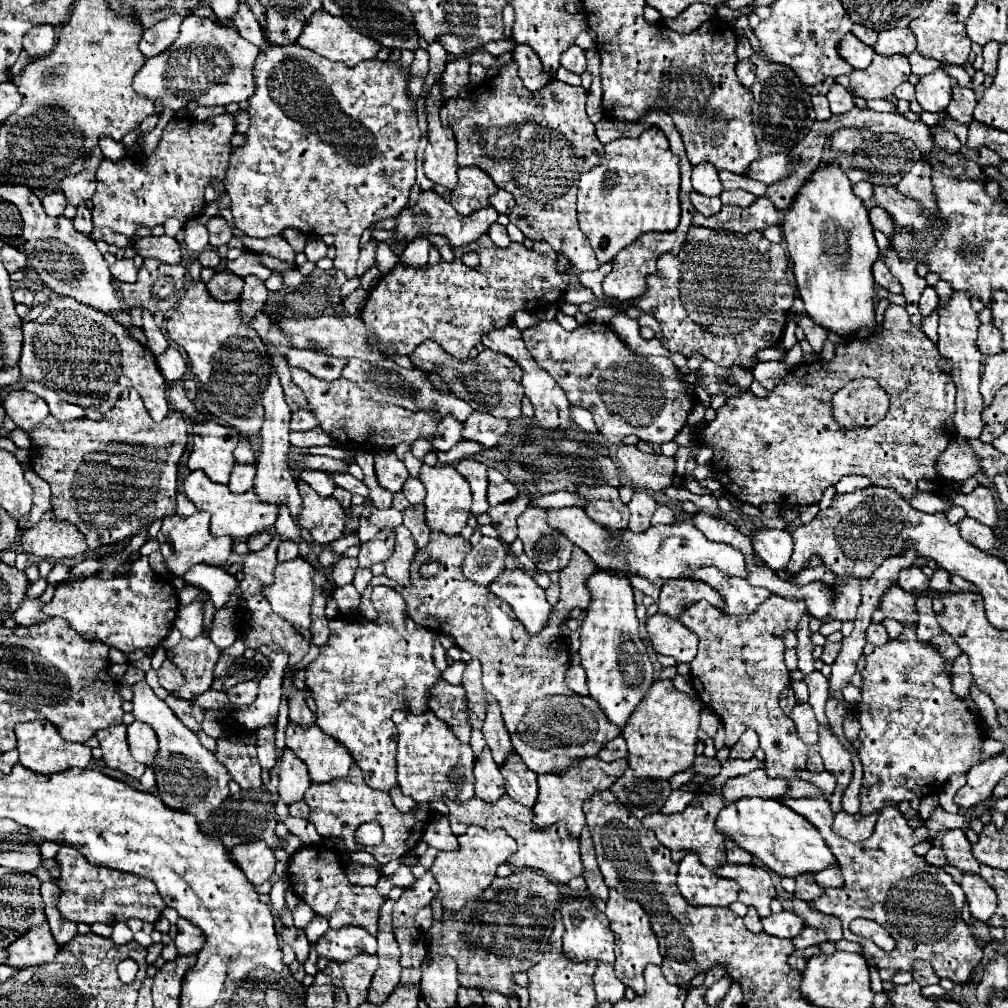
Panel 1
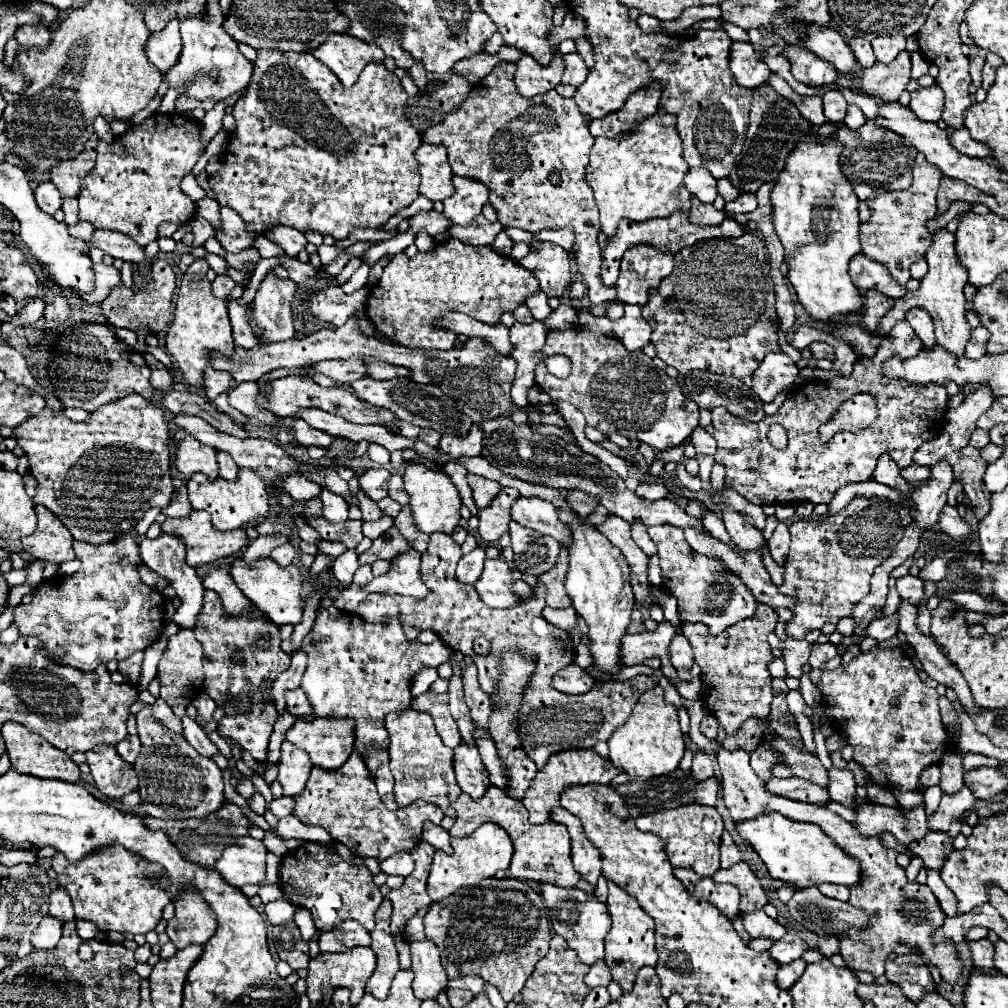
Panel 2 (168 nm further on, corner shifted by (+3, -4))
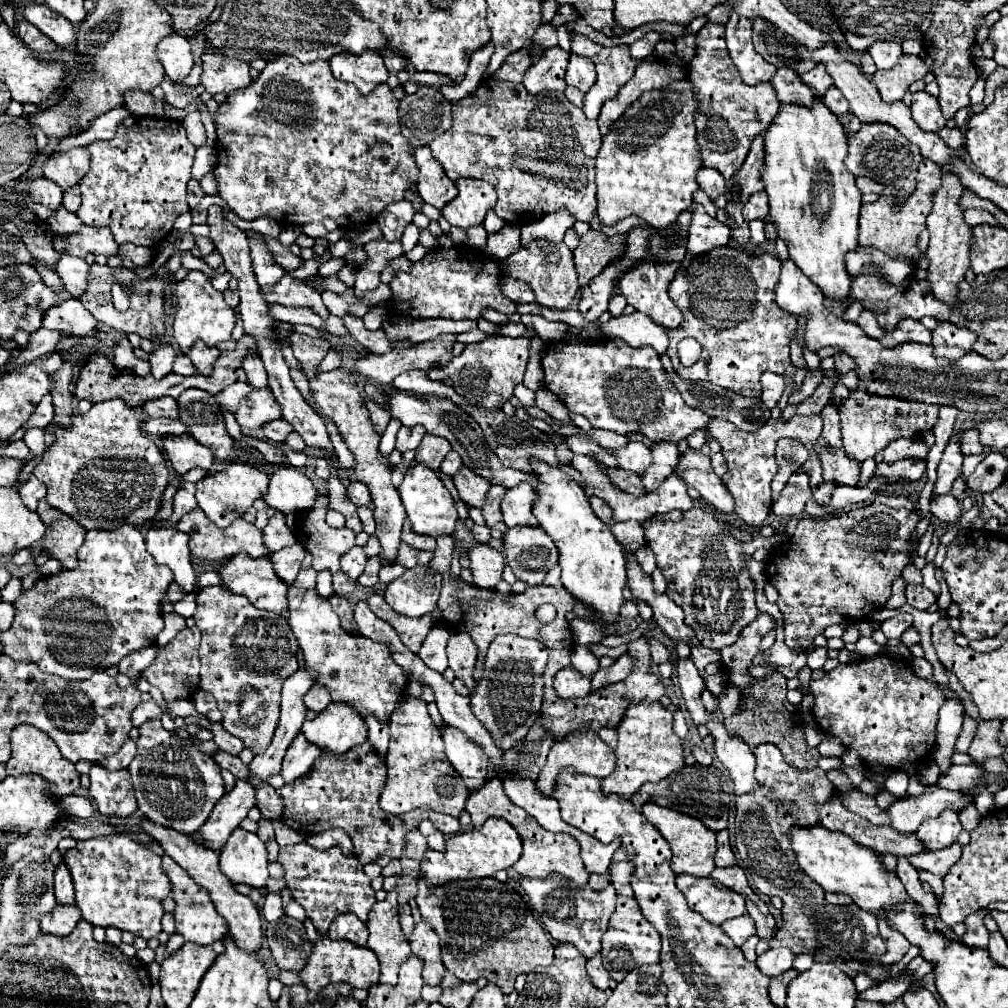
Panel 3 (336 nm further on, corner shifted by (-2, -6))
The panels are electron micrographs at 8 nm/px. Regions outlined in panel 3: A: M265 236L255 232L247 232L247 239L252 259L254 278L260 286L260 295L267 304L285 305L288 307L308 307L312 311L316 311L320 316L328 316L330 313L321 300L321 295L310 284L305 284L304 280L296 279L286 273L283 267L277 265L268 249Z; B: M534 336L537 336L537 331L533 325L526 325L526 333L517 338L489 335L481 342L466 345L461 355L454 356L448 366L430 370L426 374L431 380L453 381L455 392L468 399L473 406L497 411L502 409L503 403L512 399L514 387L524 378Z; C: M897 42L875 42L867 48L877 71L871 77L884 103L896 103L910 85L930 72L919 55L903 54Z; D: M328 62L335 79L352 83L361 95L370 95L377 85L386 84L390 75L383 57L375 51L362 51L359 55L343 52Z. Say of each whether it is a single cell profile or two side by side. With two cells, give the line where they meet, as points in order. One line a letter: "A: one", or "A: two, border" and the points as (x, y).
A: two, border (286, 273), (273, 284), (260, 287)
B: one
C: two, border (904, 54), (892, 67), (877, 70)
D: one

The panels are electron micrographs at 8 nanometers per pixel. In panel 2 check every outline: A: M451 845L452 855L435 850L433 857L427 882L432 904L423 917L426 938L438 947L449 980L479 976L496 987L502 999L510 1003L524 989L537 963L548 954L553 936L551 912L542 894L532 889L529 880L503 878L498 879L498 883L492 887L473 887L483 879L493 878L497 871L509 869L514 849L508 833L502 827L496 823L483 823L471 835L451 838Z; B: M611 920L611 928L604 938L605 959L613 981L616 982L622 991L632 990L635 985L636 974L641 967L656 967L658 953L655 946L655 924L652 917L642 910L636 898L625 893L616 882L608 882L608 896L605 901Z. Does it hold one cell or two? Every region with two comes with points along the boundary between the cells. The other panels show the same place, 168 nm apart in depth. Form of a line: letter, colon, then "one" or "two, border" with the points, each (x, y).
A: two, border (472, 886), (463, 886), (449, 897), (432, 902)
B: one

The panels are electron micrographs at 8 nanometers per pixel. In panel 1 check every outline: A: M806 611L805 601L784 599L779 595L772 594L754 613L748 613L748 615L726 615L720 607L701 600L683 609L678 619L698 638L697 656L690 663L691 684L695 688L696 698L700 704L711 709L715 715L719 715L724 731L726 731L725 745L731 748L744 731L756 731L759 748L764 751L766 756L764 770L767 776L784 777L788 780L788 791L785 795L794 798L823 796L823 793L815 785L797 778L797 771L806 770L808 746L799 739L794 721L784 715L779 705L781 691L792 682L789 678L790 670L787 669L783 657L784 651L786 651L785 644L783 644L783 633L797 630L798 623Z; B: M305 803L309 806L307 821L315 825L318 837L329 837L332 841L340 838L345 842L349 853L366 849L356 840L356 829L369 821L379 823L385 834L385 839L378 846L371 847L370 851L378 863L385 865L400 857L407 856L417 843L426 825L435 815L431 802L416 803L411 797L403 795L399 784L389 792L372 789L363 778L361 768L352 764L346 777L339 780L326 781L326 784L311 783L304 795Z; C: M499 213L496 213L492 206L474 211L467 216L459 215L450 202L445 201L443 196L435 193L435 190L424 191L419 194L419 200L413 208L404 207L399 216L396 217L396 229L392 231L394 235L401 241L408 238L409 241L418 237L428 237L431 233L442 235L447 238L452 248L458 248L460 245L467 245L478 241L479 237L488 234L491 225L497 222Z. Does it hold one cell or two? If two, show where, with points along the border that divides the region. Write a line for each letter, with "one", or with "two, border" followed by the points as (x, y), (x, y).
A: one
B: two, border (389, 792), (391, 802), (398, 810), (406, 812), (412, 809), (416, 803)
C: one

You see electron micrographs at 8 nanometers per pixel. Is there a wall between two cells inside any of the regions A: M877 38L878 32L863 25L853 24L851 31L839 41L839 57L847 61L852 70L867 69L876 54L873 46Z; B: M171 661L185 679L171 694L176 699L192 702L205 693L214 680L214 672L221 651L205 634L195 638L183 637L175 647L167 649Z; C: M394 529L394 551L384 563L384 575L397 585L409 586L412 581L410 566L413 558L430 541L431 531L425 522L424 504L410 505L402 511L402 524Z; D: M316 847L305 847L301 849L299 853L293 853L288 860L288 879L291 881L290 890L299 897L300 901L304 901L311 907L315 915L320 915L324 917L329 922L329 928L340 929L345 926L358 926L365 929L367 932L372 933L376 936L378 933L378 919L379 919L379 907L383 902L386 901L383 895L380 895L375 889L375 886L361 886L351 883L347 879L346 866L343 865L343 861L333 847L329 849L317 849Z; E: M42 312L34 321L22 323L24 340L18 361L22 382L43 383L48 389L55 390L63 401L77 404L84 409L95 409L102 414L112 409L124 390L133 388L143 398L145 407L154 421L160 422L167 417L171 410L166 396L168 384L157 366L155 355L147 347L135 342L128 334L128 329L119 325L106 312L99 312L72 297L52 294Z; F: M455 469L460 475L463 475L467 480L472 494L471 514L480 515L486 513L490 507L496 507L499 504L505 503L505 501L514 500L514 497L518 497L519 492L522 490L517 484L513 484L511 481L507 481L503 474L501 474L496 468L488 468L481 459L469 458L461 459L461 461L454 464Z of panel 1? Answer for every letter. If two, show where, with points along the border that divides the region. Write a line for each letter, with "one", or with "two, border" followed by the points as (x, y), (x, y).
A: two, border (849, 32), (861, 41), (872, 48)
B: one
C: two, border (401, 524), (410, 532), (411, 538), (418, 549)
D: one
E: one
F: two, border (487, 467), (486, 501), (489, 505)

